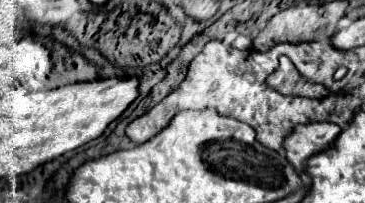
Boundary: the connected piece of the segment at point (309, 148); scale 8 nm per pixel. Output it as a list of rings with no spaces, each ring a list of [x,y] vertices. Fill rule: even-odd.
[[[309,123],[299,125],[287,139],[285,139],[285,151],[287,159],[295,165],[299,173],[305,173],[305,165],[309,157],[317,155],[319,151],[325,151],[333,145],[333,141],[339,137],[341,127],[335,123]]]

